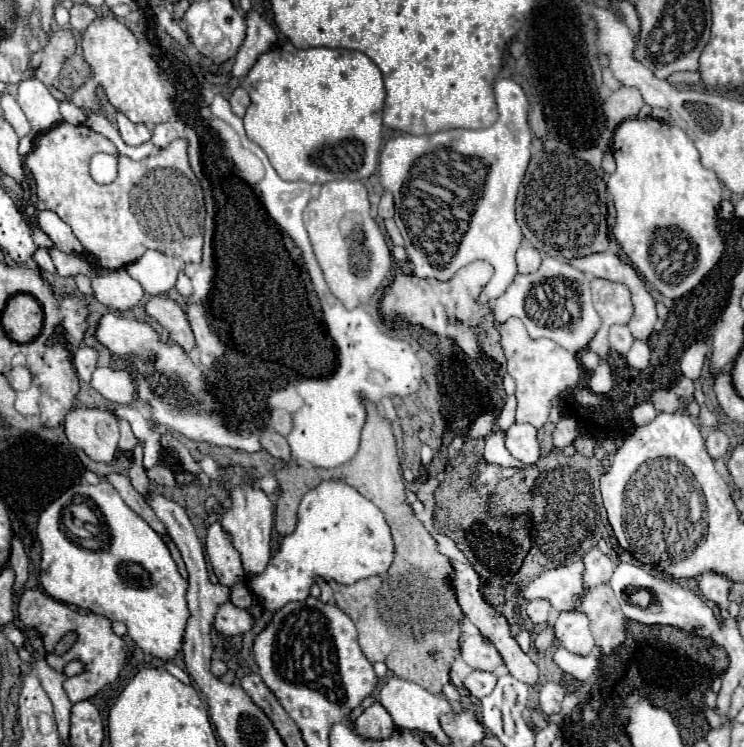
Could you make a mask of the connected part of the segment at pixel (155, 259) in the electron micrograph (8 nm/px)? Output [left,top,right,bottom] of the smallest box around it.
[126,251,178,295]

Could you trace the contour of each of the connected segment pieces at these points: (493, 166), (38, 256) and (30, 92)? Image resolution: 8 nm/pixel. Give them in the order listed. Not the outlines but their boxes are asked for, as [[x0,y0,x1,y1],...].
[[348,79,532,305],[34,247,56,273],[18,77,62,157]]

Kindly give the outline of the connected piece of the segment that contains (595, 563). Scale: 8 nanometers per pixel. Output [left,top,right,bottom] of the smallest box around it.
[584,547,616,587]

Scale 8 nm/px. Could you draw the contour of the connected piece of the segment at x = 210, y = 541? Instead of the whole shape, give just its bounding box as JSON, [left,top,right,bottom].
[206,521,244,587]

